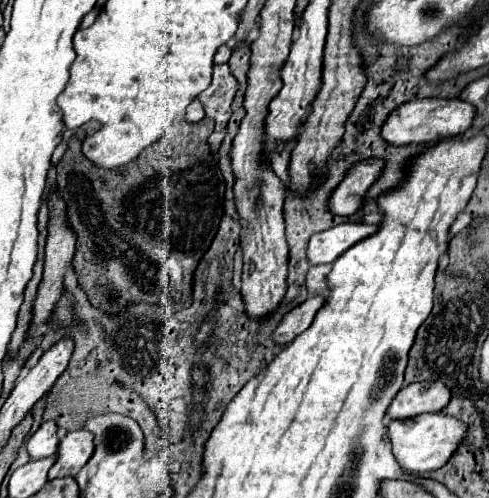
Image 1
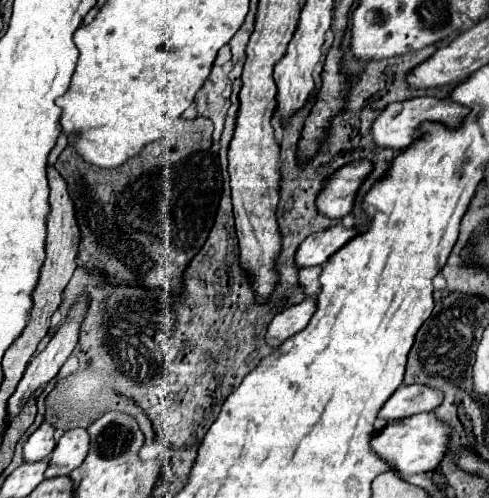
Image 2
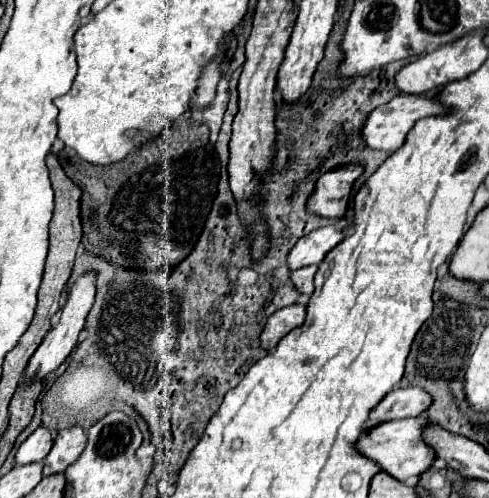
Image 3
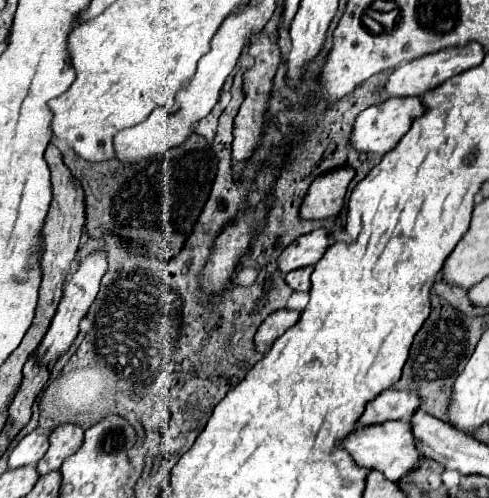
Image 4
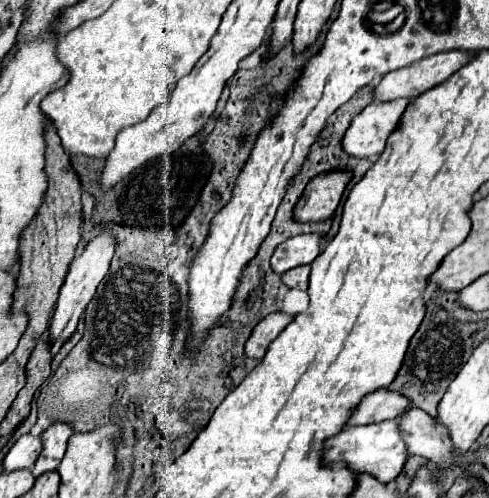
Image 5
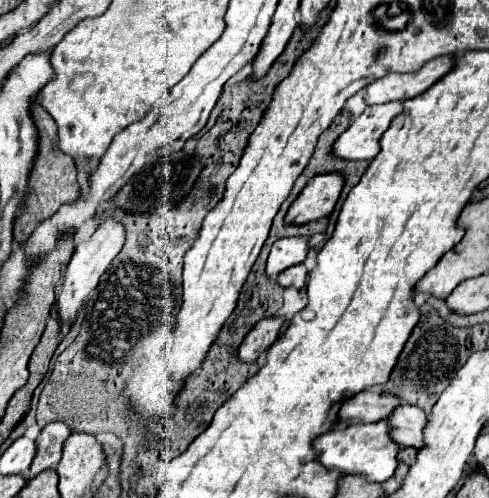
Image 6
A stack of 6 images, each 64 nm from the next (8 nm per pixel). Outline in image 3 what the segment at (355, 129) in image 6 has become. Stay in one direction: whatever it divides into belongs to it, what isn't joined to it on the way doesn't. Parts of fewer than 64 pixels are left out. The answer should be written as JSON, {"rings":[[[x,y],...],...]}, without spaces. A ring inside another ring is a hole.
{"rings":[[[404,94],[404,96],[396,96],[394,100],[390,100],[388,104],[376,108],[370,118],[366,120],[364,128],[362,128],[362,136],[364,142],[374,148],[374,150],[386,150],[386,152],[396,152],[404,140],[406,134],[410,132],[410,128],[426,116],[440,116],[440,114],[448,114],[450,110],[446,106],[442,106],[440,102],[436,102],[434,98],[426,98],[426,96],[412,96],[412,94]]]}

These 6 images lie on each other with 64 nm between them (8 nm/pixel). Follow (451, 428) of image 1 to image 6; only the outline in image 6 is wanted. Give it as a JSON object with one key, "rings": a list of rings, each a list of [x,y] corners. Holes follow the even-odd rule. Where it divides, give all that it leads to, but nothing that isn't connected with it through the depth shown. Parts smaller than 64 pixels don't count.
{"rings":[[[374,422],[374,424],[358,424],[358,426],[346,426],[346,428],[334,428],[320,438],[316,438],[316,452],[326,468],[338,468],[344,474],[364,474],[372,482],[386,482],[394,476],[398,468],[398,452],[400,446],[392,440],[388,422]]]}

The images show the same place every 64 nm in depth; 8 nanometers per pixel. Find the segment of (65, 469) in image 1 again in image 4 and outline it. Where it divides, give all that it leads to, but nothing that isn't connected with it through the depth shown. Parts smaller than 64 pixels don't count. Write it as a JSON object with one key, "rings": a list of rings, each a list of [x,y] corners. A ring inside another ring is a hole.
{"rings":[[[62,424],[50,434],[50,448],[38,462],[38,472],[48,474],[60,470],[62,462],[72,456],[84,442],[84,430],[76,424]]]}

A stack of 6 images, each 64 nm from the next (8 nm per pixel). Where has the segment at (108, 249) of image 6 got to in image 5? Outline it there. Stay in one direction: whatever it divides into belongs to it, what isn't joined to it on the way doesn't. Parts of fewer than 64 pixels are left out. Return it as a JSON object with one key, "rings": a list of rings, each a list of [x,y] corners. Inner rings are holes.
{"rings":[[[102,230],[86,248],[84,252],[72,260],[70,264],[70,270],[68,270],[68,276],[64,280],[64,286],[60,290],[60,298],[58,298],[58,304],[56,304],[56,310],[54,310],[54,318],[50,322],[50,328],[48,328],[48,338],[50,338],[50,348],[60,348],[66,340],[70,340],[70,336],[76,332],[76,326],[78,326],[78,320],[82,316],[82,312],[86,310],[86,306],[90,304],[92,296],[96,294],[96,288],[98,284],[102,282],[102,278],[106,276],[108,268],[110,268],[110,260],[114,256],[114,248],[116,248],[116,242],[114,238],[110,236],[108,230]]]}

